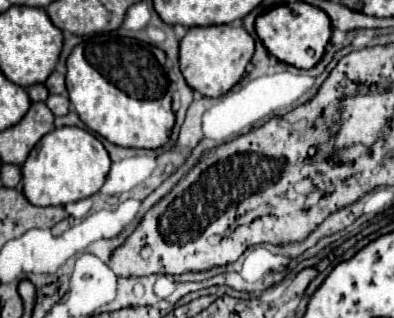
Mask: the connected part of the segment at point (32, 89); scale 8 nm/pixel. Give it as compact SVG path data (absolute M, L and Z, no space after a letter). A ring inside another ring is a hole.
M35 84L35 86L29 86L27 88L27 94L29 94L29 100L31 102L45 102L47 100L47 88L43 84Z

